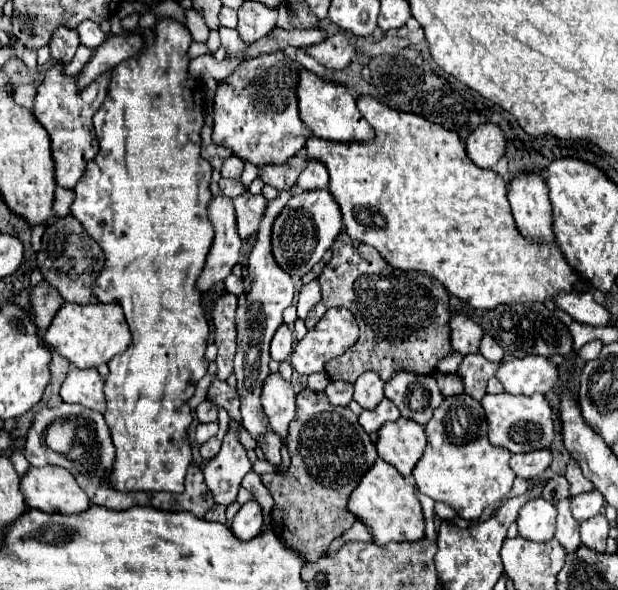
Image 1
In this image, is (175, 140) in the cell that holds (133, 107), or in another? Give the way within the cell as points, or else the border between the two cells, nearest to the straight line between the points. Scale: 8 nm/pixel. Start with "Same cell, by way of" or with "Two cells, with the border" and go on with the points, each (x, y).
Same cell, by way of (150, 133)

